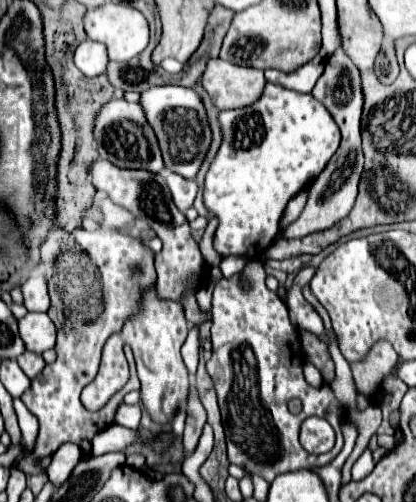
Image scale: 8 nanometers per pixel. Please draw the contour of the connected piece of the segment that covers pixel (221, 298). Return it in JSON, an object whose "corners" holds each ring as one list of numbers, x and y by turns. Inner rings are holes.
{"corners":[[249,263,243,273,251,281,251,291,241,291,241,275,233,275,215,285,211,301,213,357,207,361,207,373,211,375,219,397,229,461,251,475,261,475,267,481,289,471,325,467,341,451,341,423,345,419,345,407,333,391,315,389,305,381,305,359,299,343,299,331,289,319,287,305,277,293,267,289,263,265],[291,399,301,399,301,413,295,415,289,411,287,405],[309,415,325,417,337,433,335,447,325,455,311,455,299,443,301,423]]}

